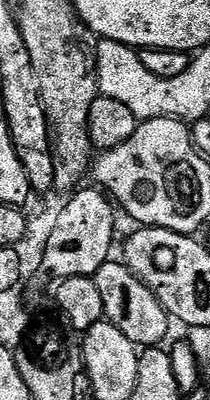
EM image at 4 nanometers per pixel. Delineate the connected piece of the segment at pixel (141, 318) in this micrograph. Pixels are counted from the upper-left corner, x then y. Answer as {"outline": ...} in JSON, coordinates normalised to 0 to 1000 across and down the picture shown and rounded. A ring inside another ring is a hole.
{"outline":[[[571,650],[495,655],[448,693],[467,733],[486,738],[500,798],[533,805],[543,820],[562,820],[562,830],[581,830],[581,840],[600,840],[600,850],[619,850],[648,868],[757,868],[776,858],[762,853],[800,835],[810,788],[771,770],[752,740],[733,740],[733,730],[714,730],[714,720],[695,720],[695,710],[657,700],[657,690],[638,690],[638,680],[619,680],[619,670]]]}

